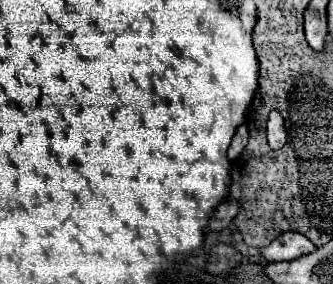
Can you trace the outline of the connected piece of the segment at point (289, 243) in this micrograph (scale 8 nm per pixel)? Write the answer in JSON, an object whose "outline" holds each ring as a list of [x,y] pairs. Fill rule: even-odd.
{"outline":[[[286,231],[286,233],[278,235],[268,247],[262,247],[260,253],[268,261],[292,261],[296,257],[312,253],[314,249],[316,247],[306,237],[302,237],[302,233]]]}

